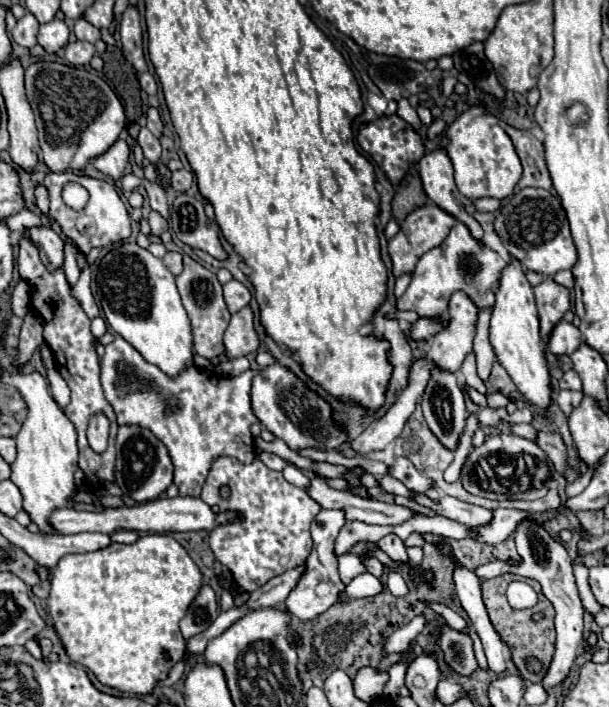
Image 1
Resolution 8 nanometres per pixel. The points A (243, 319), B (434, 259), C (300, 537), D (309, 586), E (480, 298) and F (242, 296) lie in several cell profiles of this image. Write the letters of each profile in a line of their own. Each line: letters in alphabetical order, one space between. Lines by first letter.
A
B E
C
D
F

